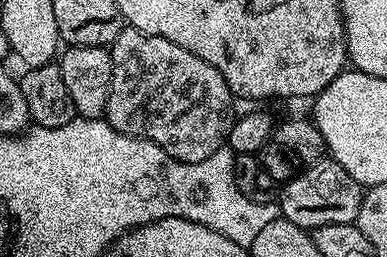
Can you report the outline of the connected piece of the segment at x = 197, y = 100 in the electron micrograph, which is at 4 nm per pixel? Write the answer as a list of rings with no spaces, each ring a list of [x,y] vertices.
[[[125,27],[115,37],[113,42],[113,60],[115,63],[115,74],[111,77],[111,90],[107,100],[105,119],[118,133],[124,133],[130,137],[144,137],[146,141],[152,141],[160,145],[173,159],[184,161],[185,163],[193,163],[194,165],[201,159],[209,159],[209,155],[213,155],[217,150],[227,145],[227,136],[231,130],[231,122],[237,116],[237,109],[231,106],[231,101],[233,102],[231,88],[227,86],[225,79],[217,71],[217,67],[205,63],[205,59],[197,59],[197,55],[193,55],[193,51],[185,51],[185,47],[177,47],[177,43],[169,43],[169,39],[158,37],[156,33],[143,33],[140,29],[132,29],[130,27]]]

